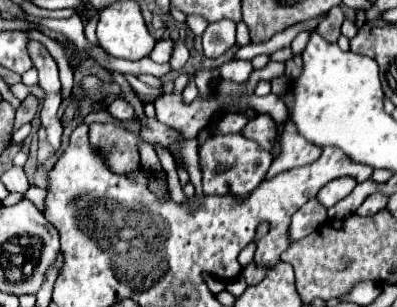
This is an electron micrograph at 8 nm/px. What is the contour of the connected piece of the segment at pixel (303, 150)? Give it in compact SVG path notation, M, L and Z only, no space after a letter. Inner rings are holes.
M289 119L287 127L285 127L285 129L283 129L283 133L281 133L281 153L277 153L277 157L273 159L271 169L267 171L267 177L265 177L265 179L271 179L271 177L275 177L277 173L281 173L281 171L289 171L289 169L293 169L293 167L309 165L309 163L317 161L317 159L319 159L319 155L321 155L321 149L319 149L317 145L311 145L309 141L305 141L305 139L297 133L295 125L293 125L293 123L291 123L291 119Z

